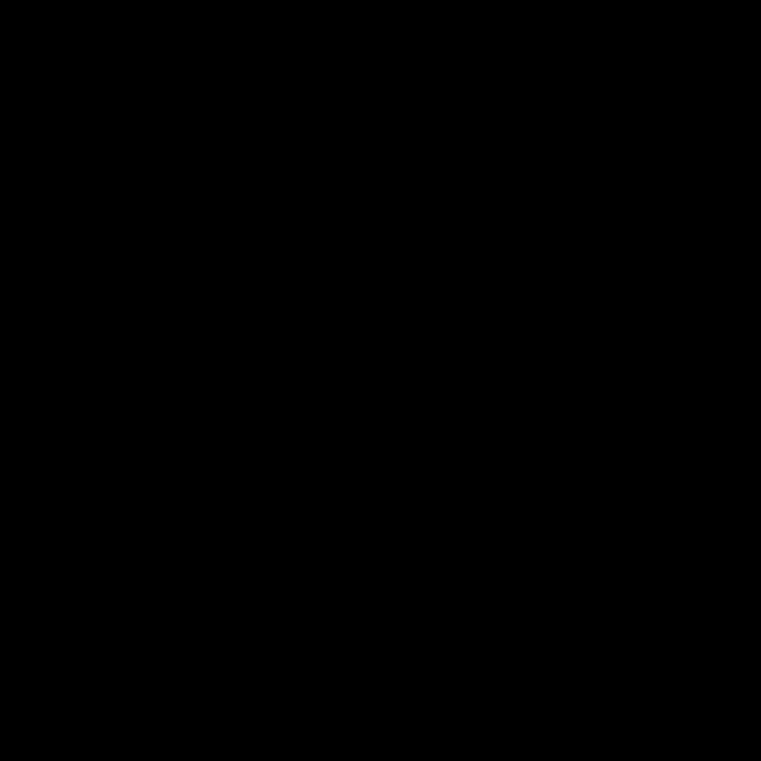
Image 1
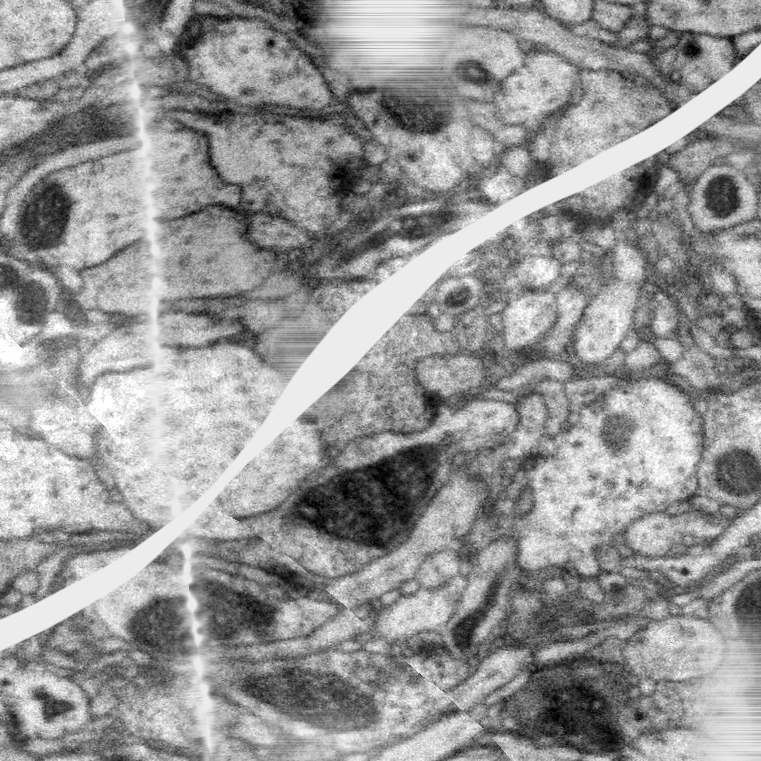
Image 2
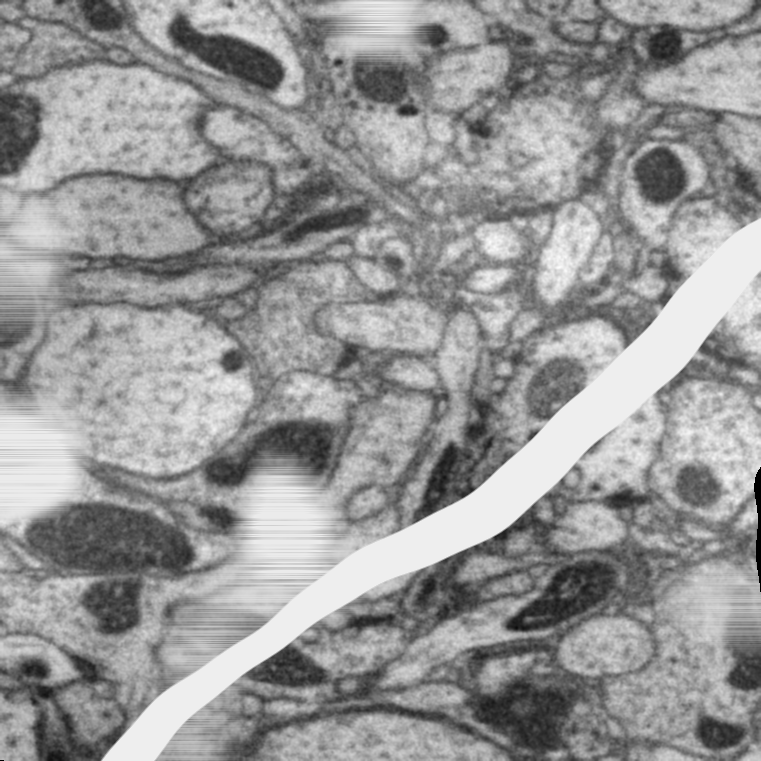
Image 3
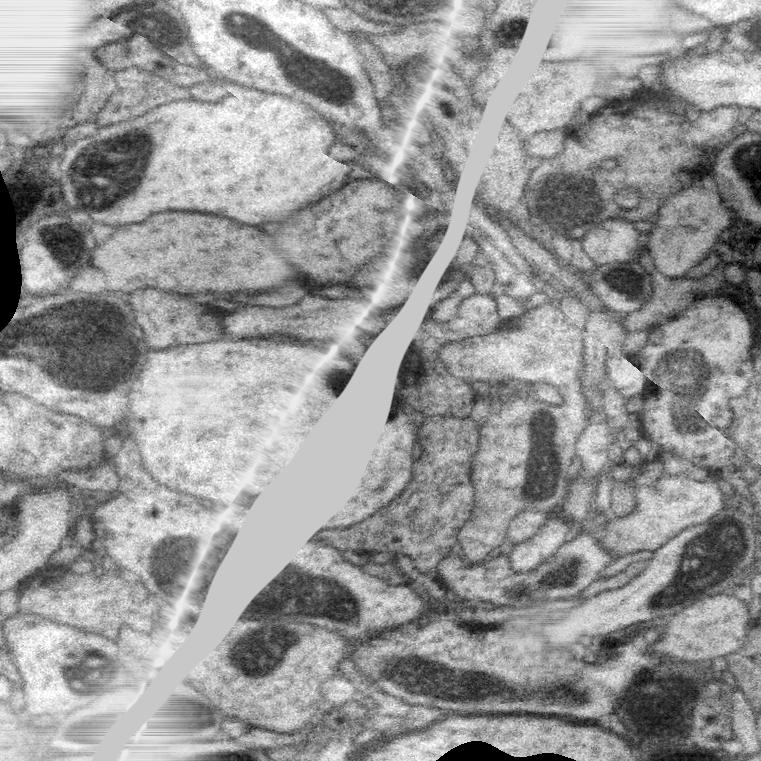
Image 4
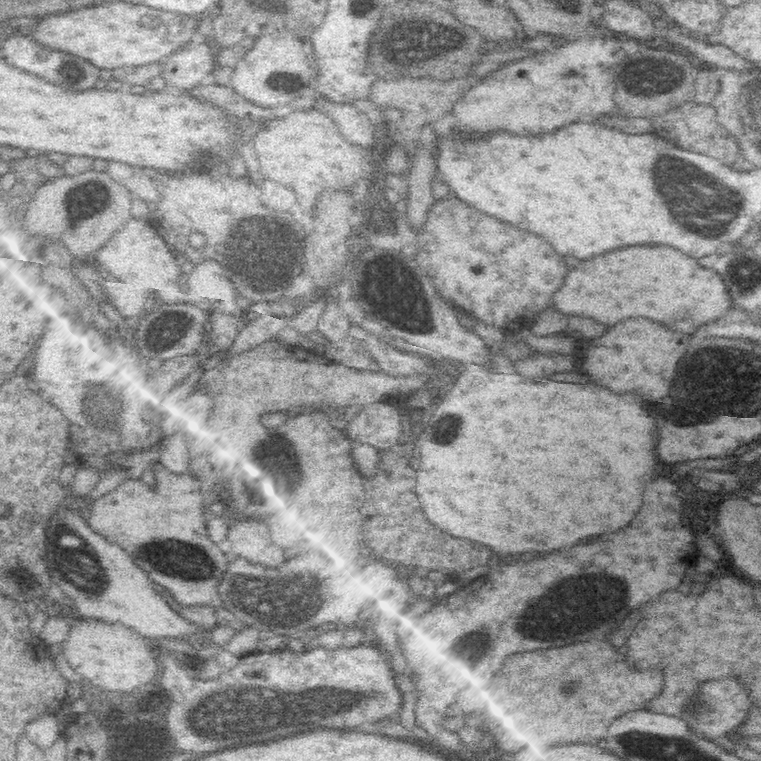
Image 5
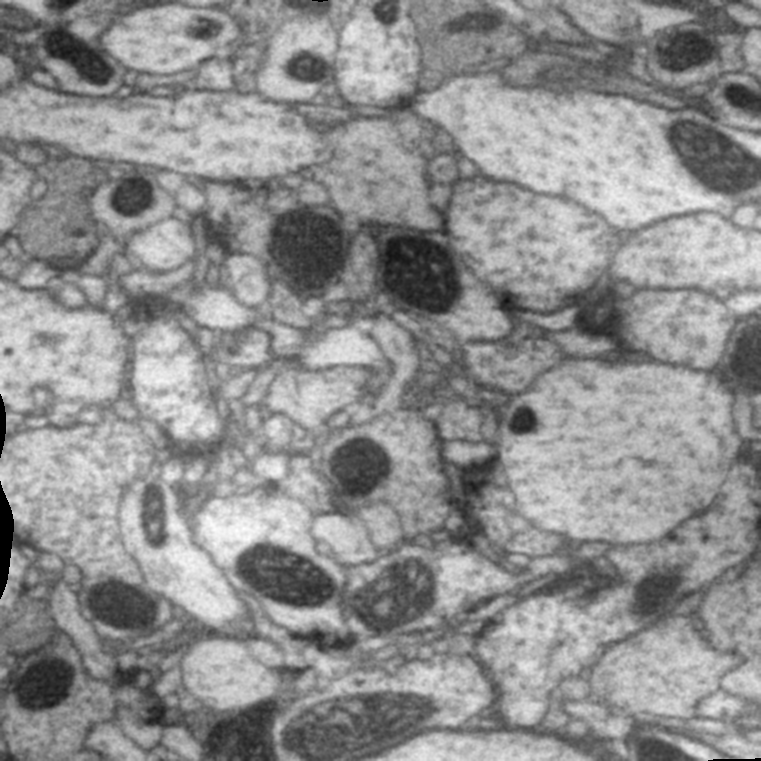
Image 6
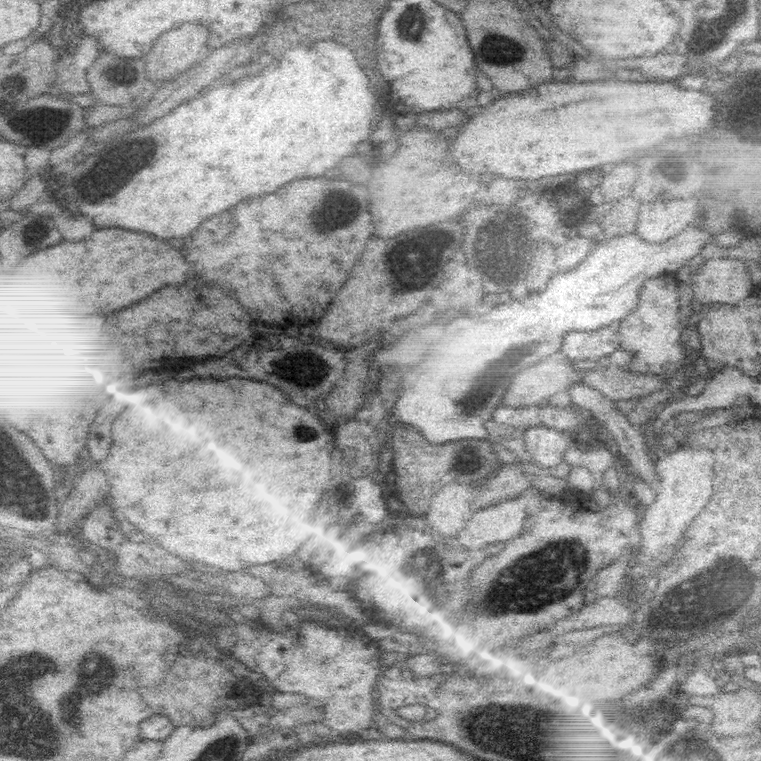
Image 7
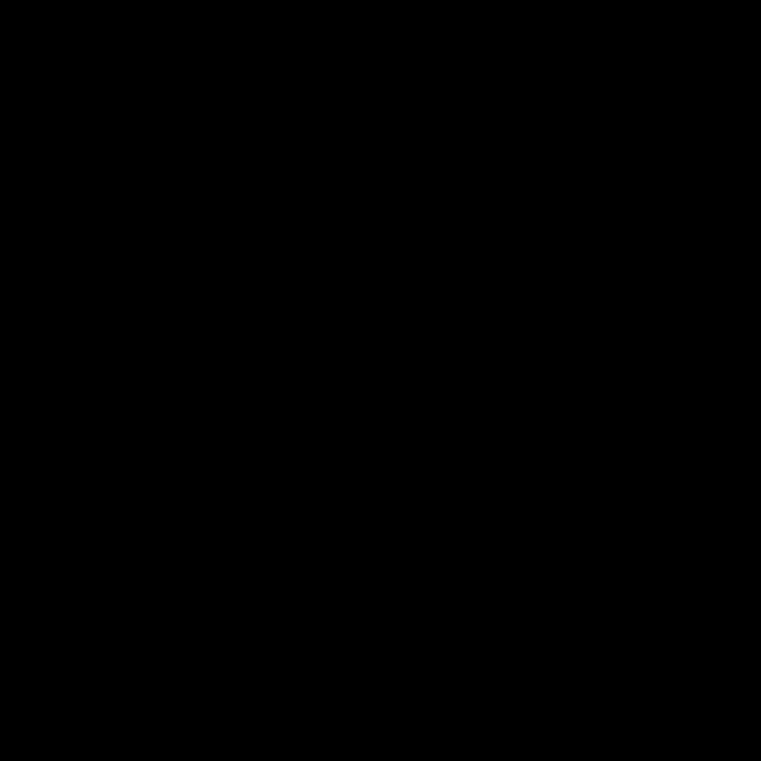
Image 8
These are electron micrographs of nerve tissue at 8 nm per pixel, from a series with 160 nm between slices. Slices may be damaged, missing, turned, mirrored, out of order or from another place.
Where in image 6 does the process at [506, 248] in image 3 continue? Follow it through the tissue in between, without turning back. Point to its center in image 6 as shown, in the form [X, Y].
[246, 276]

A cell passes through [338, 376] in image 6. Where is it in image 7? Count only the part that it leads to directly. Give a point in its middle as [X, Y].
[551, 376]

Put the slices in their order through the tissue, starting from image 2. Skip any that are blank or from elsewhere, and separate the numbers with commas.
2, 3, 4, 5, 6, 7

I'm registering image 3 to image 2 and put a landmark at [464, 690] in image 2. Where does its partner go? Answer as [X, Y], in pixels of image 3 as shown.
[402, 667]

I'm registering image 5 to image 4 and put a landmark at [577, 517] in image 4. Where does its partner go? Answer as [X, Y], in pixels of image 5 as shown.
[232, 536]

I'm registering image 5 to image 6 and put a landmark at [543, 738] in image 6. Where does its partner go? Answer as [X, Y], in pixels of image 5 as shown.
[432, 741]

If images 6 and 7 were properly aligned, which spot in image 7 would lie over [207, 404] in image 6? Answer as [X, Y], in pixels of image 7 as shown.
[616, 391]

